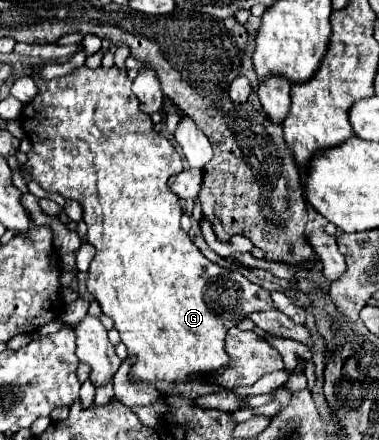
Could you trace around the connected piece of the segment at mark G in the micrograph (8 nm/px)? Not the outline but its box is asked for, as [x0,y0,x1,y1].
[21,67,273,385]

